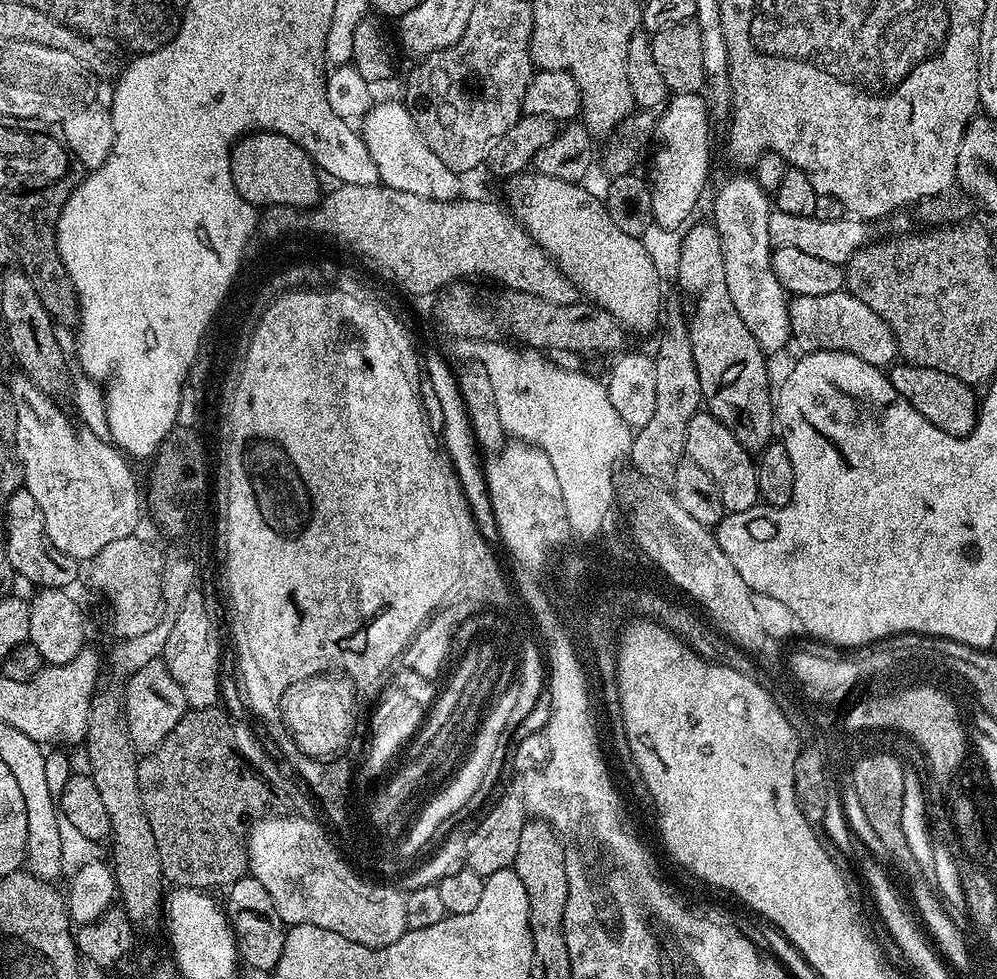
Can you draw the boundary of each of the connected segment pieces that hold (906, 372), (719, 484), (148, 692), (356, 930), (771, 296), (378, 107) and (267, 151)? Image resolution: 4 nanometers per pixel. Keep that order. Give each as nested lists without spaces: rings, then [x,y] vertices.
[[[907,362],[893,363],[887,369],[887,373],[888,380],[894,386],[894,390],[898,390],[898,394],[902,398],[906,398],[906,402],[910,402],[914,406],[914,410],[918,410],[918,414],[922,414],[922,418],[926,418],[934,426],[938,426],[938,430],[942,430],[951,436],[972,435],[972,431],[976,429],[976,418],[978,415],[977,389],[973,385],[962,382],[950,374],[942,374],[942,370],[920,368],[917,364],[909,364]]]
[[[699,410],[694,414],[687,427],[685,453],[687,459],[698,462],[698,466],[706,470],[722,498],[725,513],[745,512],[757,507],[760,491],[753,453],[741,446],[736,435],[717,416],[707,410]]]
[[[163,659],[150,661],[148,665],[132,672],[127,679],[126,723],[128,733],[137,753],[147,754],[153,752],[164,741],[166,734],[170,734],[170,730],[174,730],[174,726],[178,726],[184,713],[189,711],[190,705],[182,686],[178,686],[178,682],[174,682]]]
[[[272,814],[253,823],[246,841],[246,859],[248,872],[266,886],[266,894],[274,898],[274,910],[285,925],[322,926],[322,930],[342,934],[342,938],[367,948],[398,942],[409,929],[405,893],[366,882],[348,888],[344,876],[336,874],[334,844],[327,834],[304,816],[284,815],[288,814]]]
[[[751,175],[728,176],[720,184],[716,197],[712,200],[712,216],[720,241],[722,242],[722,260],[726,266],[726,290],[730,290],[730,298],[742,322],[746,322],[750,334],[758,342],[765,354],[780,352],[792,340],[792,327],[788,317],[789,297],[784,288],[778,282],[772,265],[772,243],[770,242],[770,214],[773,209],[770,207],[769,193],[763,192],[758,182]]]
[[[399,99],[388,100],[385,104],[373,103],[362,121],[362,135],[366,150],[370,150],[370,158],[374,158],[374,166],[378,166],[380,183],[385,188],[431,200],[455,200],[461,195],[461,177],[443,164],[430,146],[426,146],[414,118]]]
[[[249,132],[232,147],[230,170],[234,186],[246,202],[257,209],[276,207],[309,210],[316,208],[322,199],[321,173],[302,146],[277,132]]]

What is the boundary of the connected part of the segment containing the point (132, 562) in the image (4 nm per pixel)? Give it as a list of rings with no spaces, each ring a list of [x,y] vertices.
[[[133,534],[126,538],[118,538],[118,542],[110,542],[110,546],[102,546],[98,554],[93,556],[86,568],[86,576],[92,579],[92,584],[108,599],[112,607],[112,628],[120,638],[130,640],[135,633],[150,630],[153,620],[159,616],[159,606],[164,600],[163,596],[163,554],[159,547],[139,540],[139,535]]]

